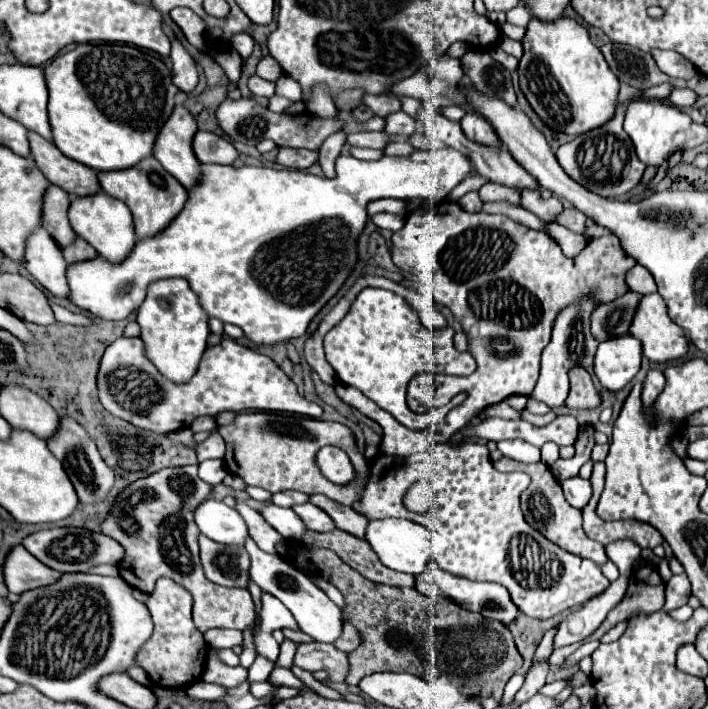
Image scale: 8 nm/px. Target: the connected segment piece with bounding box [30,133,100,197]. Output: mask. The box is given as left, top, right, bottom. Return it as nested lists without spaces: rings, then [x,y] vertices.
[[[30,133],[30,145],[32,159],[36,159],[38,167],[52,185],[62,187],[74,197],[90,197],[100,191],[94,169],[88,169],[78,161],[70,161],[64,153],[60,153],[60,149],[56,149],[54,143],[44,141],[44,137],[36,137],[36,133]]]

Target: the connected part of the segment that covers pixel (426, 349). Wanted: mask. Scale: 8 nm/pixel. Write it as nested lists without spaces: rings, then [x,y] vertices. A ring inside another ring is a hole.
[[[364,289],[354,299],[346,317],[324,337],[326,361],[334,367],[338,379],[346,385],[368,393],[396,421],[416,419],[406,405],[406,387],[416,373],[436,373],[432,353],[432,331],[424,327],[420,315],[412,311],[408,301],[394,291]]]

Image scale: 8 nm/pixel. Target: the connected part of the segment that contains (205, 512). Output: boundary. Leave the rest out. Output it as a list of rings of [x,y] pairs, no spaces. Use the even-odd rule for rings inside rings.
[[[206,499],[194,513],[198,529],[224,545],[234,545],[234,547],[244,547],[248,539],[248,525],[240,517],[240,513],[232,507],[228,507],[222,501]]]

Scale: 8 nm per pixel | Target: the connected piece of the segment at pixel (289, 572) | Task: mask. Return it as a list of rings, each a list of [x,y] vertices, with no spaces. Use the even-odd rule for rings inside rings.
[[[252,541],[246,543],[246,549],[250,553],[250,577],[254,579],[254,583],[262,589],[272,593],[274,597],[278,597],[286,609],[294,615],[298,627],[310,635],[314,641],[322,641],[322,643],[334,643],[336,639],[340,639],[342,635],[342,609],[330,601],[322,589],[318,589],[316,585],[312,585],[312,581],[308,581],[308,577],[304,573],[300,573],[294,565],[290,565],[288,561],[284,561],[282,557],[264,553],[262,549],[258,549]]]

